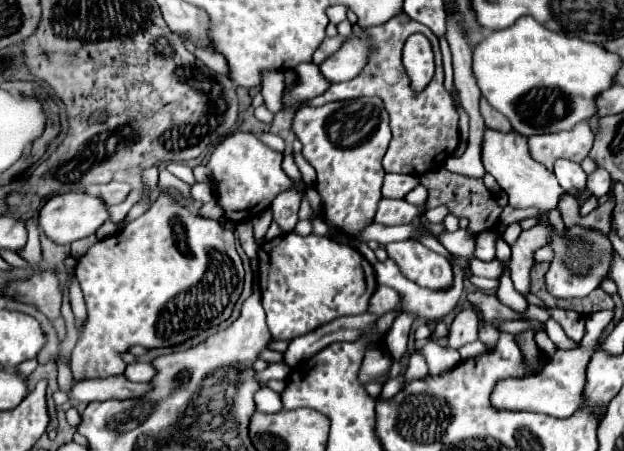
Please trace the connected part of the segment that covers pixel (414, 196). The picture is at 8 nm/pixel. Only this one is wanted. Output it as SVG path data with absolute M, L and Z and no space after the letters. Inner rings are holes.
M417 186L417 188L413 188L413 190L405 196L405 200L411 202L411 204L419 204L419 206L423 206L425 200L427 200L427 190L425 190L423 186Z

